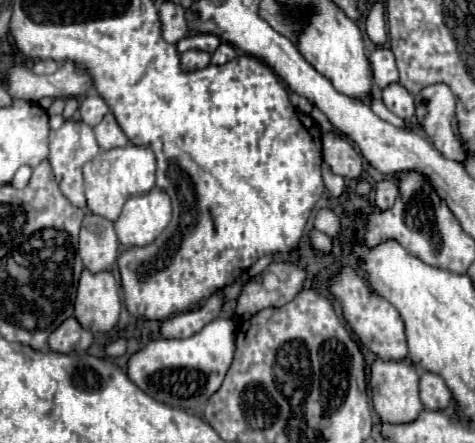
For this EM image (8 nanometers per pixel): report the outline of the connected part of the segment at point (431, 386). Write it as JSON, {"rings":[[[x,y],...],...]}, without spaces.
{"rings":[[[424,371],[420,375],[420,399],[426,409],[438,411],[438,409],[446,409],[446,405],[452,399],[452,393],[440,375]]]}

